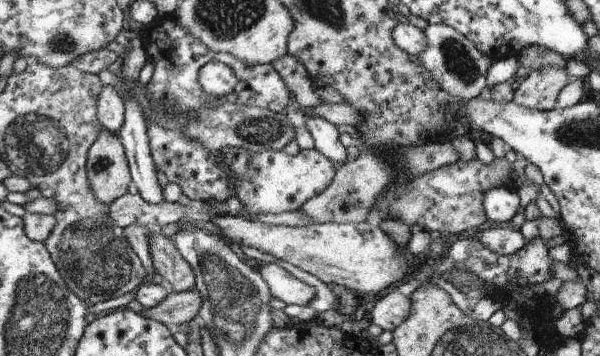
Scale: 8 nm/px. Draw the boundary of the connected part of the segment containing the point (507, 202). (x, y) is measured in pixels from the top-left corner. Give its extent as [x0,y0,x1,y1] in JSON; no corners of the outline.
[483,187,520,223]

